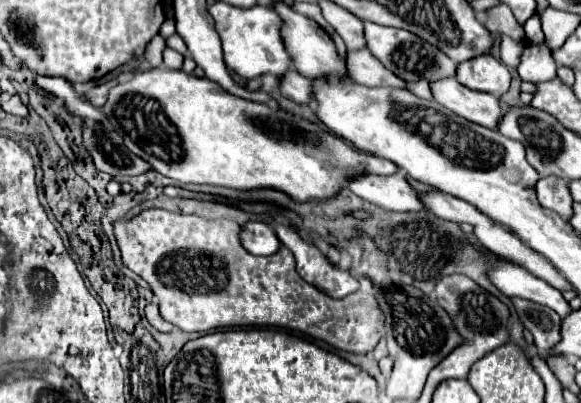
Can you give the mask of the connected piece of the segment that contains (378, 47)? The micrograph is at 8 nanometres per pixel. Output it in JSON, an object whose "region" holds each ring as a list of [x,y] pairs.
{"region":[[[363,22],[365,26],[365,42],[367,48],[371,50],[371,54],[383,62],[383,66],[387,66],[387,70],[391,70],[395,76],[403,78],[405,82],[409,80],[439,80],[445,76],[455,76],[455,62],[445,56],[439,48],[435,48],[433,44],[425,42],[423,38],[401,30],[401,28],[387,28],[387,26],[379,26],[379,24],[371,24],[371,22]]]}

